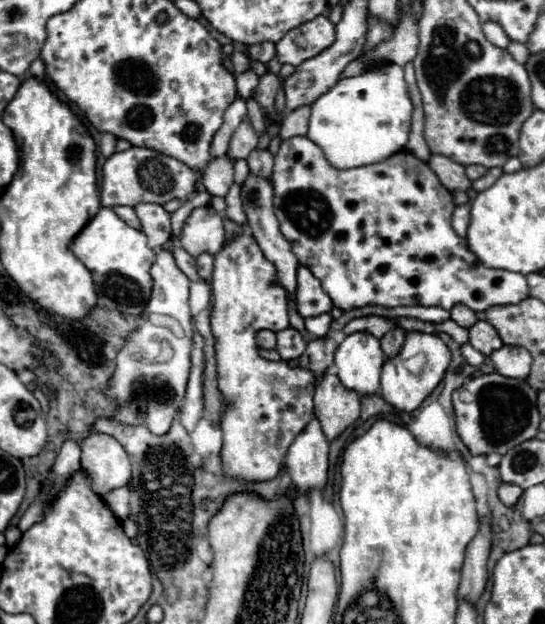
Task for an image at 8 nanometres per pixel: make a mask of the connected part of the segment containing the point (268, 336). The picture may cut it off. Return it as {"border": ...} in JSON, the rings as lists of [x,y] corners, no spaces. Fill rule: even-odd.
{"border":[[[258,331],[256,333],[256,341],[260,349],[276,349],[276,335],[272,331]]]}

